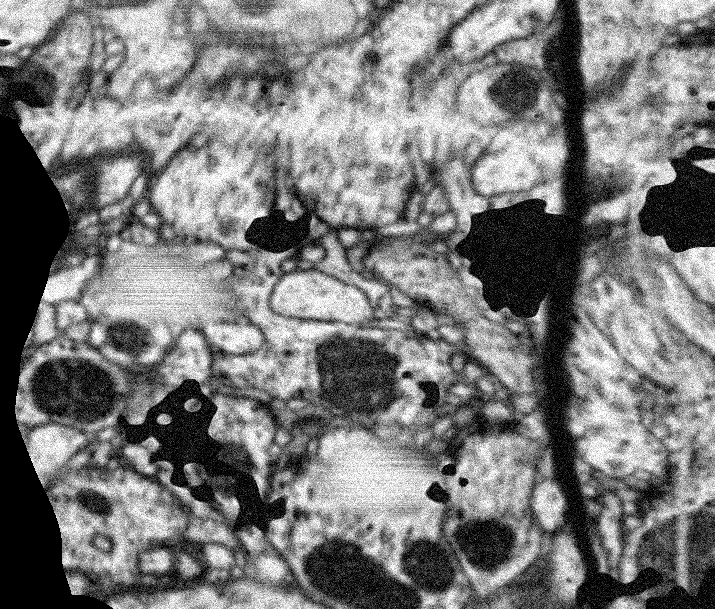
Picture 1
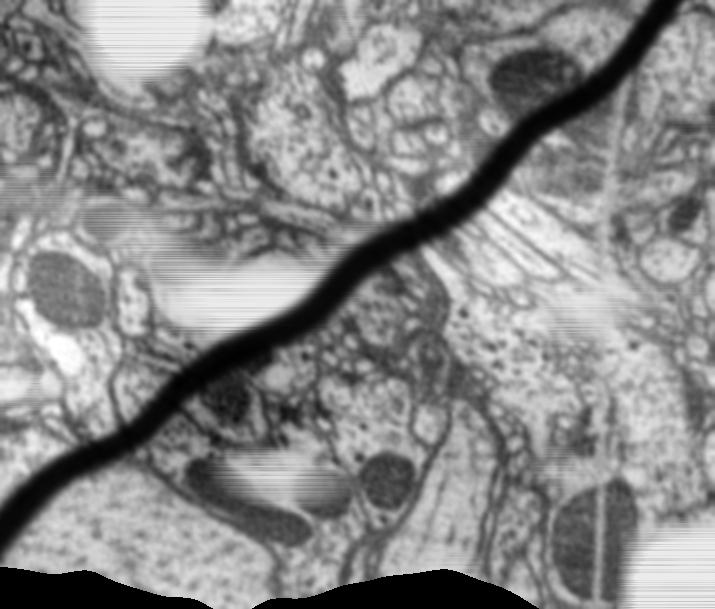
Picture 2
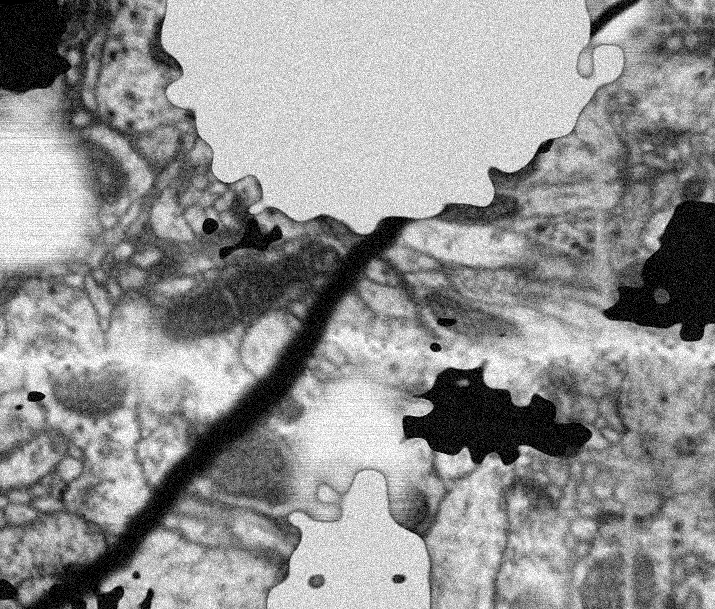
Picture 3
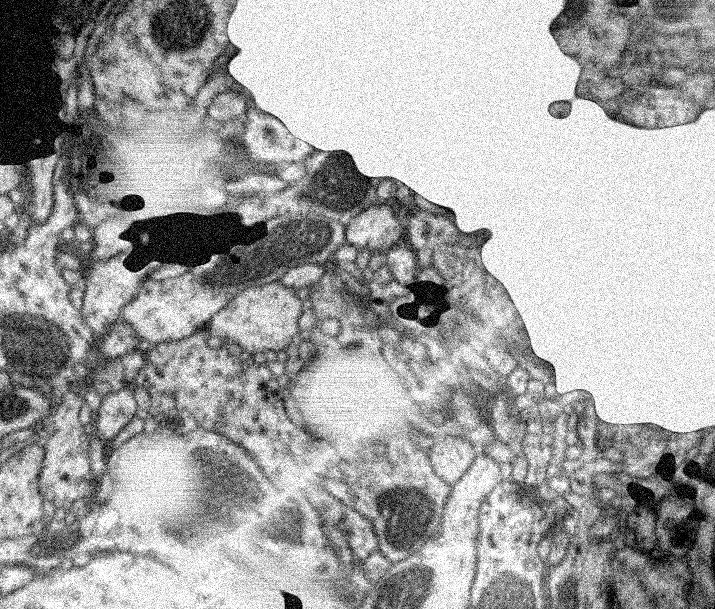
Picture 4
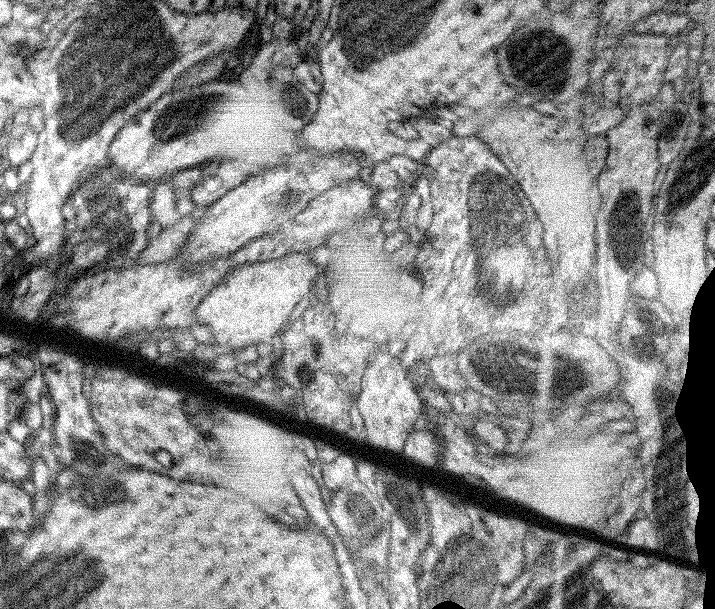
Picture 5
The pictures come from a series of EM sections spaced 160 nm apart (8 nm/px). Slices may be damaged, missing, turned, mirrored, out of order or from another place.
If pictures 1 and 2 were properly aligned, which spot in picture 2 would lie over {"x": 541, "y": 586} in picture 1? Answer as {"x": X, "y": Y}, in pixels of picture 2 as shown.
{"x": 430, "y": 540}

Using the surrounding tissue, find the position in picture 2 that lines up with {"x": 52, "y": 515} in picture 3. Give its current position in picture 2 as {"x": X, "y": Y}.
{"x": 42, "y": 428}

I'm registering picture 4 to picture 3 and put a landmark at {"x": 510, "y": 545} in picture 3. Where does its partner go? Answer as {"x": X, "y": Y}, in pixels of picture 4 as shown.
{"x": 493, "y": 554}

